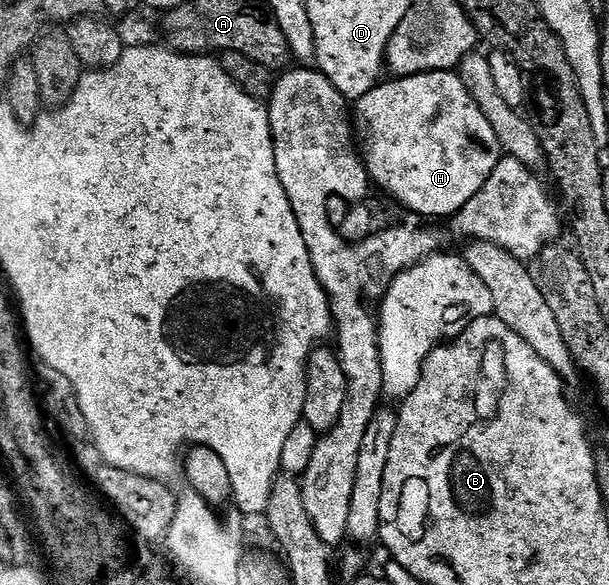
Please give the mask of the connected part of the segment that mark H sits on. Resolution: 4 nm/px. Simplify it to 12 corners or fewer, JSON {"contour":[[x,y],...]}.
{"contour":[[460,73],[355,102],[365,169],[425,218],[458,214],[503,151]]}

